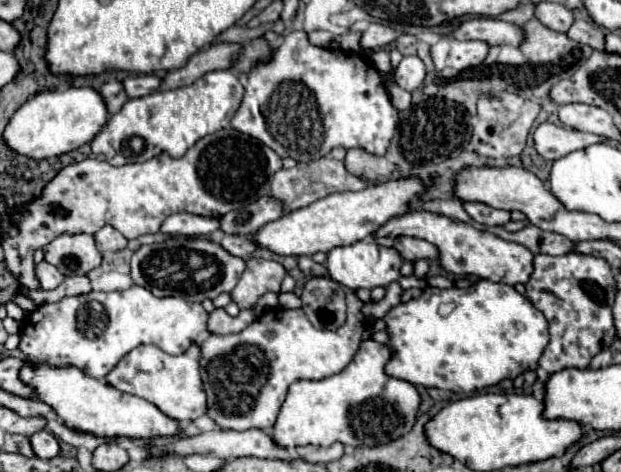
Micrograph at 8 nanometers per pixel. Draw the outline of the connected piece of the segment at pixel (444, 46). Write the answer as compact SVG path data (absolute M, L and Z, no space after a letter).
M442 36L434 46L432 46L432 60L436 64L436 70L444 68L456 68L456 70L466 70L480 66L486 56L488 56L490 46L486 42L478 40L456 40Z

